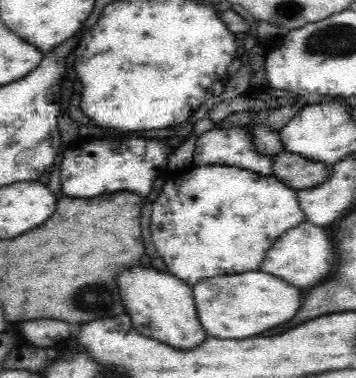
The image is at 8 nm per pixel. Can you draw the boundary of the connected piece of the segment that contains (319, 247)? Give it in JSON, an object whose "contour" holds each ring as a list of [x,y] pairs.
{"contour":[[[304,222],[304,224],[288,230],[286,234],[282,234],[272,244],[272,248],[268,250],[260,270],[290,282],[292,286],[306,288],[306,286],[320,284],[330,274],[332,266],[334,266],[334,248],[330,244],[330,238],[328,238],[326,230],[318,228],[318,226],[312,226],[310,222]]]}

